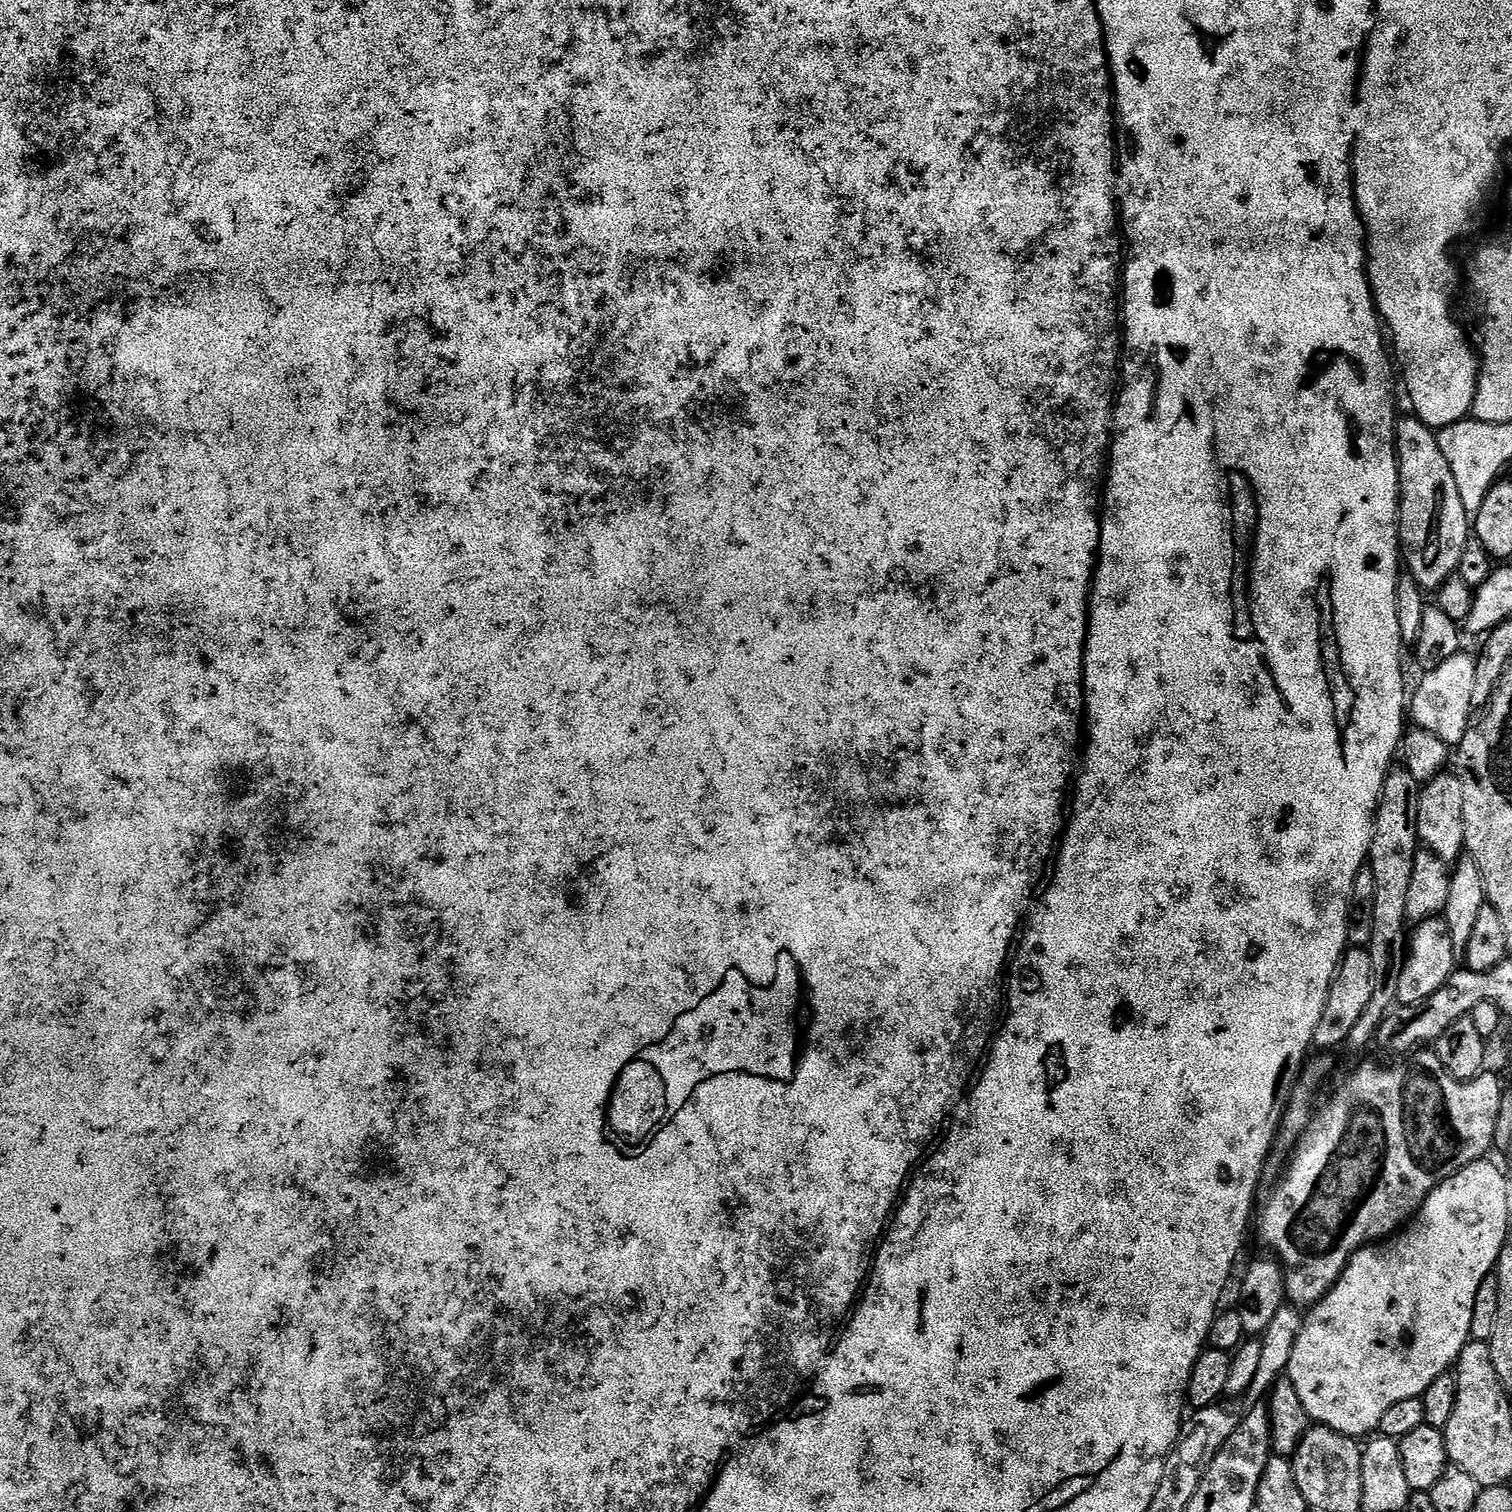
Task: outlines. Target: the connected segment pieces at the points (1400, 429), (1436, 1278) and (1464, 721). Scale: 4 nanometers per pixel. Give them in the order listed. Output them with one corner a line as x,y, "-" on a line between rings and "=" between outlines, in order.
1401,419
1396,425
1396,461
1400,471
1400,518
1398,540
1402,545
1402,560
1408,563
1407,575
1425,593
1436,594
1445,583
1457,575
1462,558
1470,539
1470,514
1458,498
1458,486
1454,486
1454,476
1446,466
1446,458
1438,450
1436,432
1420,420
=
1485,1158
1468,1165
1458,1174
1446,1178
1424,1200
1424,1205
1411,1217
1406,1230
1383,1242
1365,1246
1355,1252
1344,1267
1344,1273
1338,1282
1328,1291
1324,1299
1313,1304
1307,1313
1306,1319
1301,1323
1298,1342
1294,1342
1294,1354
1290,1354
1290,1362
1286,1373
1287,1379
1292,1381
1292,1386
1304,1407
1304,1414
1309,1421
1326,1427
1331,1432
1337,1432
1347,1438
1367,1437
1375,1433
1382,1422
1382,1414
1394,1406
1407,1400
1418,1400
1423,1397
1424,1391
1439,1376
1445,1375
1455,1365
1456,1359
1470,1342
1470,1322
1474,1310
1474,1298
1478,1298
1478,1286
1487,1276
1493,1275
1496,1260
1500,1251
1509,1243
1508,1240
1508,1180
1500,1173
1496,1164
1491,1164
1491,1159
=
1461,652
1442,662
1438,670
1423,673
1424,681
1417,686
1416,693
1413,696
1411,693
1410,696
1411,723
1413,720
1412,724
1417,729
1436,735
1442,744
1458,746
1468,733
1474,716
1470,694
1473,693
1475,666
1475,659
1466,652

